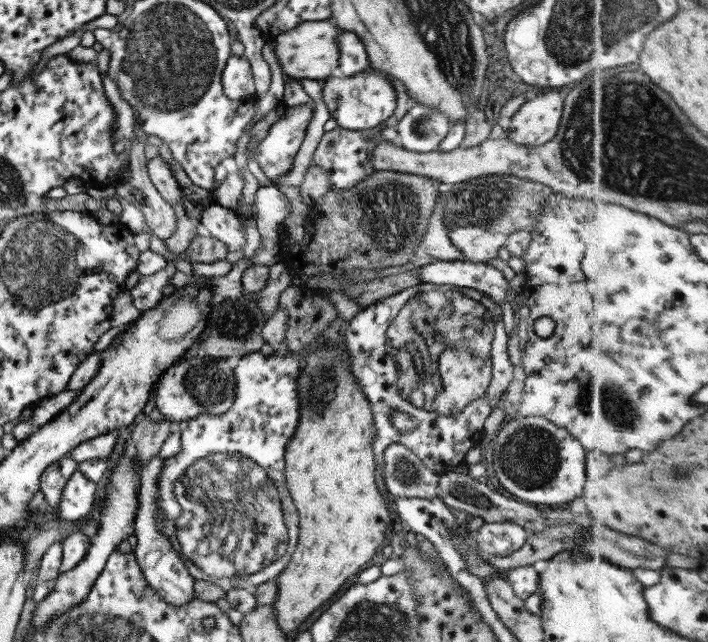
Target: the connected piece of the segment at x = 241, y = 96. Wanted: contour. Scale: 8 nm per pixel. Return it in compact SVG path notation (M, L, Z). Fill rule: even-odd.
M231 54L220 74L223 94L234 102L251 99L255 86L250 64L245 56Z

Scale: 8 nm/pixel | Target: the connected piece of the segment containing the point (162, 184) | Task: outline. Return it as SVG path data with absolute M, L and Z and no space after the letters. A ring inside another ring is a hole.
M156 156L146 164L146 170L153 188L167 202L168 206L173 207L183 198L183 190L179 187L177 180L173 177L173 172L169 164L163 158Z

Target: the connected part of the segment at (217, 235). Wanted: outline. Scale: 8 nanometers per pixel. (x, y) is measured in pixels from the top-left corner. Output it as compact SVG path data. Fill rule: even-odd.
M204 204L200 216L209 237L219 240L226 247L227 254L243 249L246 240L234 211L218 204Z

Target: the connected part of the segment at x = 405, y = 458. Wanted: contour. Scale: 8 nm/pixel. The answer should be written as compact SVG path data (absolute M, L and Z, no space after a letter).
M389 444L383 450L385 490L394 498L427 499L436 497L440 475L425 466L419 457L402 444Z

